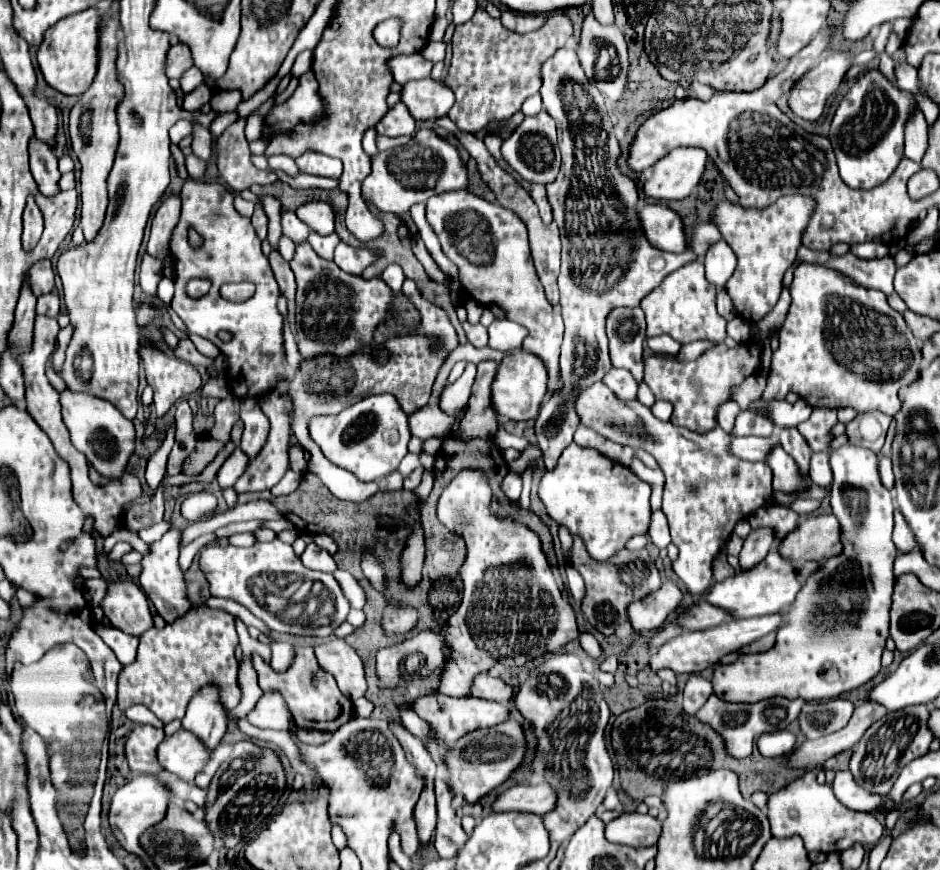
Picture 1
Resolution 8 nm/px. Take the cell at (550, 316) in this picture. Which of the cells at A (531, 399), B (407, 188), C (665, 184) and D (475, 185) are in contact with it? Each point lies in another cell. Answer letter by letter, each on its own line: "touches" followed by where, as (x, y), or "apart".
A: touches (543, 364)
B: touches (444, 192)
C: apart
D: touches (478, 195)

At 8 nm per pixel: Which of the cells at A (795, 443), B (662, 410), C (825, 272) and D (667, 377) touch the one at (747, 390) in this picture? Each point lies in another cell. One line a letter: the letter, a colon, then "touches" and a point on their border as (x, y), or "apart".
A: apart
B: apart
C: touches (765, 388)
D: touches (741, 384)

